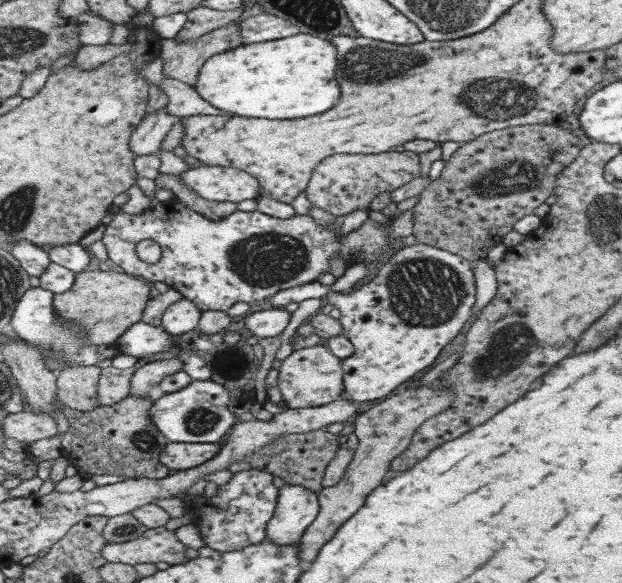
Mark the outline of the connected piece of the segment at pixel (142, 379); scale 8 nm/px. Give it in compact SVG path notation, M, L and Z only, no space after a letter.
M178 357L151 361L136 369L133 375L133 386L130 396L150 396L158 394L159 384L165 377L171 376L183 369L183 360Z

